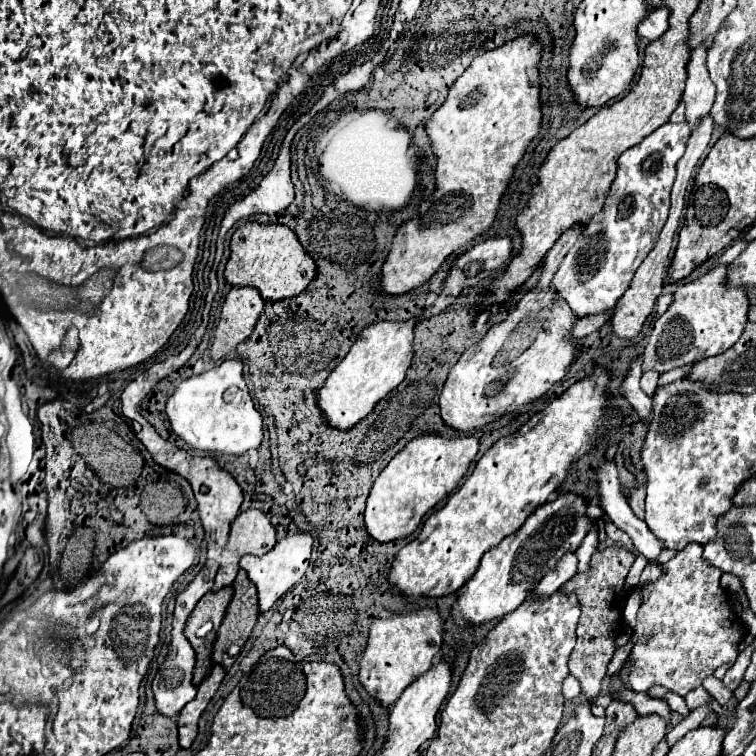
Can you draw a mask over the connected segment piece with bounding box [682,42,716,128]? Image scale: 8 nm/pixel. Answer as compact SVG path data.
M708 42L698 44L688 62L688 78L682 102L686 104L686 122L690 124L690 128L694 128L694 122L698 122L698 118L710 112L710 106L716 98L714 84L706 74L706 46Z

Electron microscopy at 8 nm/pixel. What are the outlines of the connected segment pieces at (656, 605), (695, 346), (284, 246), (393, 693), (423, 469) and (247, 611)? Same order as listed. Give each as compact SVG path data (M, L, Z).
M690 542L682 552L678 552L672 560L662 564L662 576L654 582L640 584L642 588L642 606L636 614L636 626L632 628L630 644L632 652L628 656L628 668L622 668L622 682L634 692L648 692L652 686L664 686L668 692L678 696L686 696L690 690L702 684L702 680L714 674L722 664L732 662L738 656L736 648L744 638L744 626L738 620L736 610L732 608L730 594L720 586L722 572L706 566L702 562L702 546Z
M718 266L708 274L686 282L676 288L670 308L658 318L654 332L644 348L642 370L668 372L678 366L686 366L710 356L718 356L732 348L746 322L748 322L748 298L744 288L730 288L722 282L726 276L726 266Z
M248 222L240 226L230 240L230 260L226 264L226 282L232 286L254 286L264 300L276 302L300 294L314 278L314 260L306 256L296 234L282 224Z
M420 608L410 614L390 614L384 620L374 620L366 650L360 660L360 684L382 706L390 708L402 690L418 676L430 670L434 656L442 648L442 620L434 608Z
M424 434L410 440L376 478L364 510L364 526L372 540L392 542L410 536L422 518L442 502L468 472L478 452L478 438L458 436L444 438L438 434Z
M244 570L238 572L234 580L234 596L228 604L226 616L216 632L216 642L212 650L212 662L220 664L224 670L228 670L234 664L234 658L226 654L226 650L236 644L244 646L260 612L258 612L258 596L256 586L250 582Z

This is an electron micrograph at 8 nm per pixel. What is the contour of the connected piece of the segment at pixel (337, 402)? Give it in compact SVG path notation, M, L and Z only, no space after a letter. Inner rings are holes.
M378 320L368 324L360 334L358 340L350 346L350 352L342 358L342 362L330 372L324 384L316 390L316 406L322 412L322 420L326 426L336 430L350 430L362 418L366 418L374 406L394 390L406 376L410 368L414 350L412 350L412 324L408 322L388 322Z

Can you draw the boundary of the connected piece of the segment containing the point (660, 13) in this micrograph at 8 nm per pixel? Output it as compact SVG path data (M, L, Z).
M656 8L652 10L640 24L638 24L638 36L644 40L656 40L664 34L668 26L668 10L666 8Z

